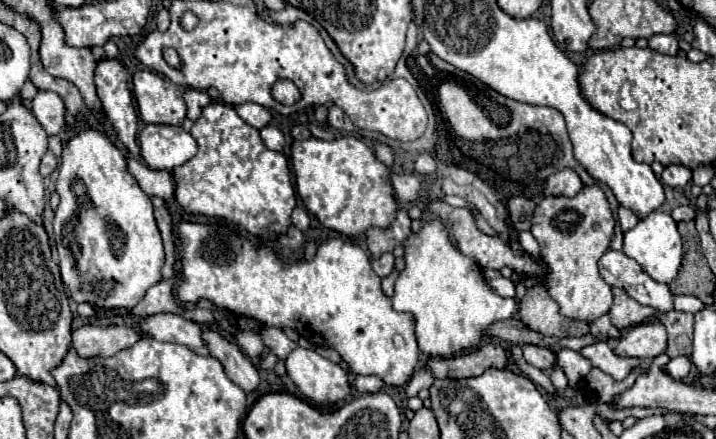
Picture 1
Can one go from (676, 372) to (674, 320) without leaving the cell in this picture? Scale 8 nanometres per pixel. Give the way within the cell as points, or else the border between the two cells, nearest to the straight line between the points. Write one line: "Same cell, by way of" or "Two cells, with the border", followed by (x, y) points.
Two cells, with the border (671, 358), (679, 357), (682, 355), (690, 357)

